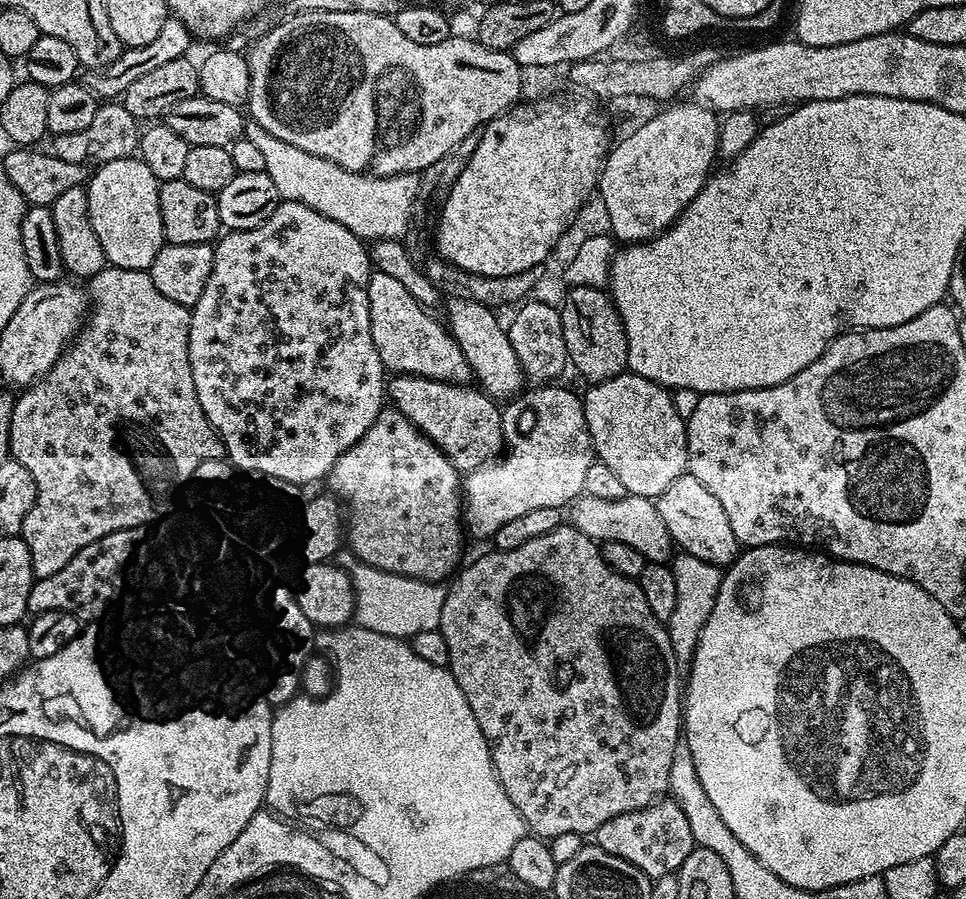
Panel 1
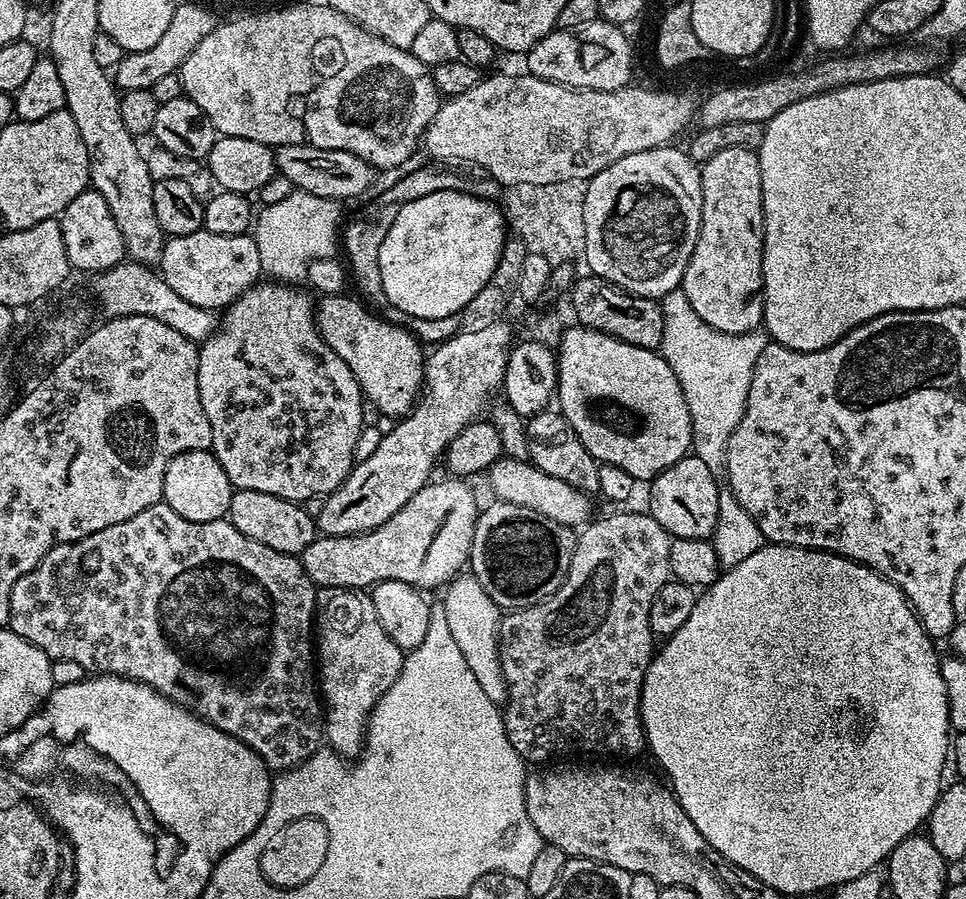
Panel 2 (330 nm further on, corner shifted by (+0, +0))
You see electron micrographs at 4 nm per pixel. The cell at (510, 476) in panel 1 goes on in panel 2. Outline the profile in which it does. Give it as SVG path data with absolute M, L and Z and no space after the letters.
M460 478L437 479L424 485L390 522L382 522L374 530L364 532L360 536L326 536L317 535L316 539L306 546L304 552L299 553L300 565L311 578L313 584L320 588L358 588L371 589L378 582L393 580L406 582L410 586L421 590L429 590L438 584L447 585L469 563L472 555L472 539L476 529L476 496L472 493L471 483Z

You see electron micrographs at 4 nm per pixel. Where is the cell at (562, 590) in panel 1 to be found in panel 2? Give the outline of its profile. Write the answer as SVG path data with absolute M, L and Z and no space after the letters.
M612 510L609 516L601 520L593 519L579 529L574 558L570 558L570 570L566 570L566 578L552 596L542 602L531 604L525 608L509 611L500 621L499 653L502 674L508 687L508 698L502 705L502 715L506 734L510 738L510 746L518 750L518 754L529 765L540 766L552 762L555 756L564 756L571 748L581 748L584 752L609 752L612 756L636 756L646 748L644 727L640 717L640 699L642 698L642 682L646 678L646 670L654 655L654 637L650 630L650 602L654 602L654 594L662 590L669 580L670 546L673 537L668 535L661 524L647 511L624 512L628 510Z

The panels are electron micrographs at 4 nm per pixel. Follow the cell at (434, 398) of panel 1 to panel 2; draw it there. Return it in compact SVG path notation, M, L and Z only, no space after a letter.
M341 294L338 296L320 296L315 305L316 329L320 336L350 366L354 378L358 382L360 391L369 405L372 404L384 416L391 418L403 418L412 411L422 392L422 381L424 379L424 366L426 352L413 332L402 328L398 324L390 323L383 315L377 314L371 307L365 306L355 295Z

